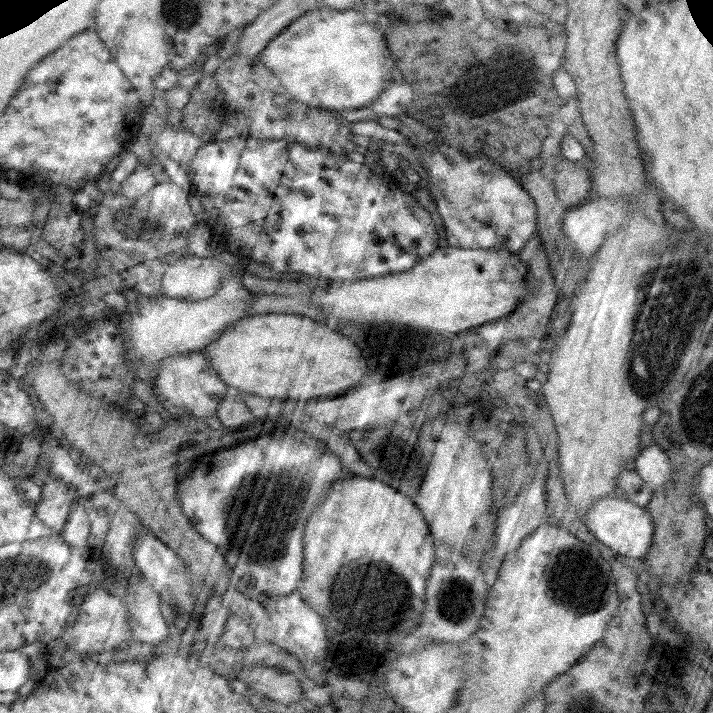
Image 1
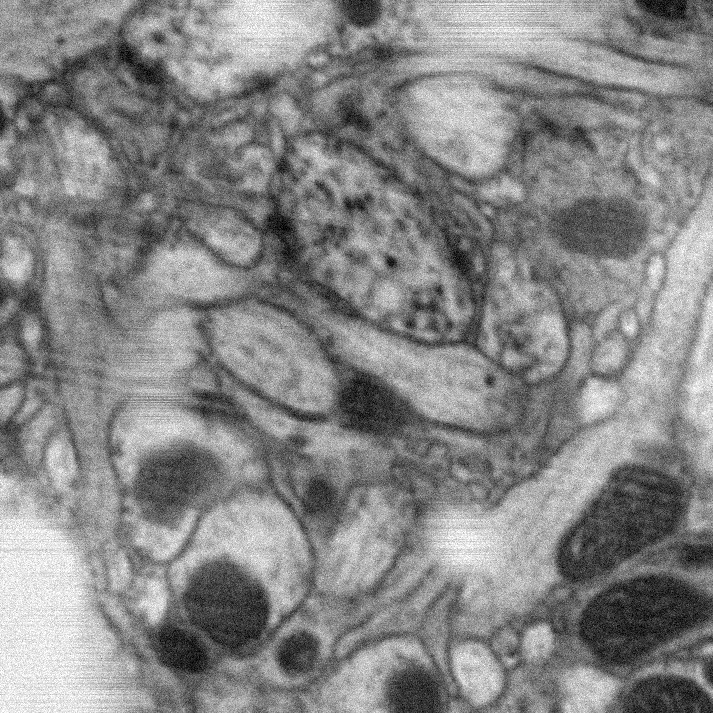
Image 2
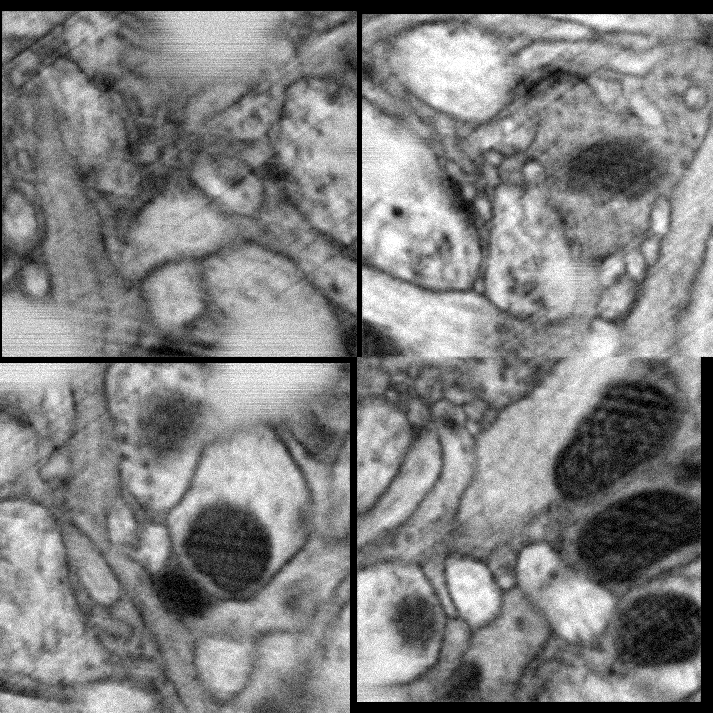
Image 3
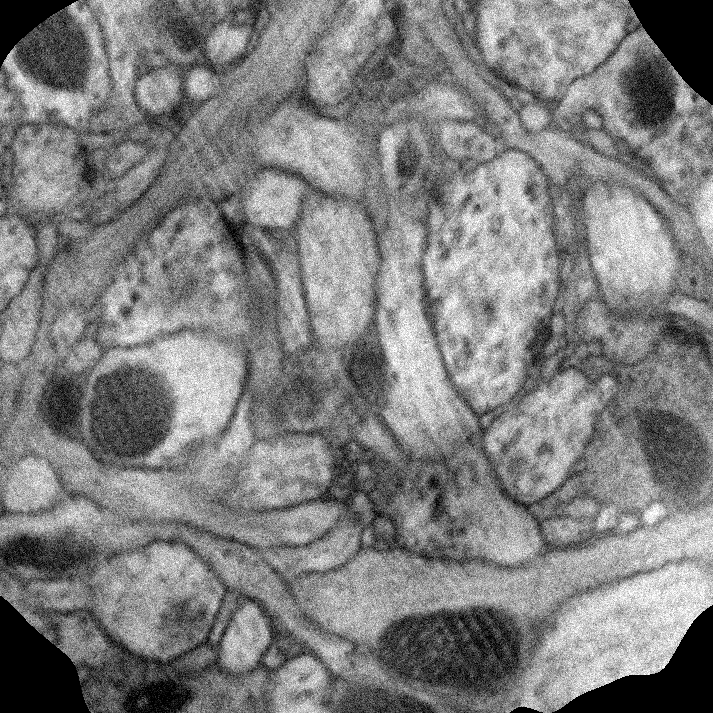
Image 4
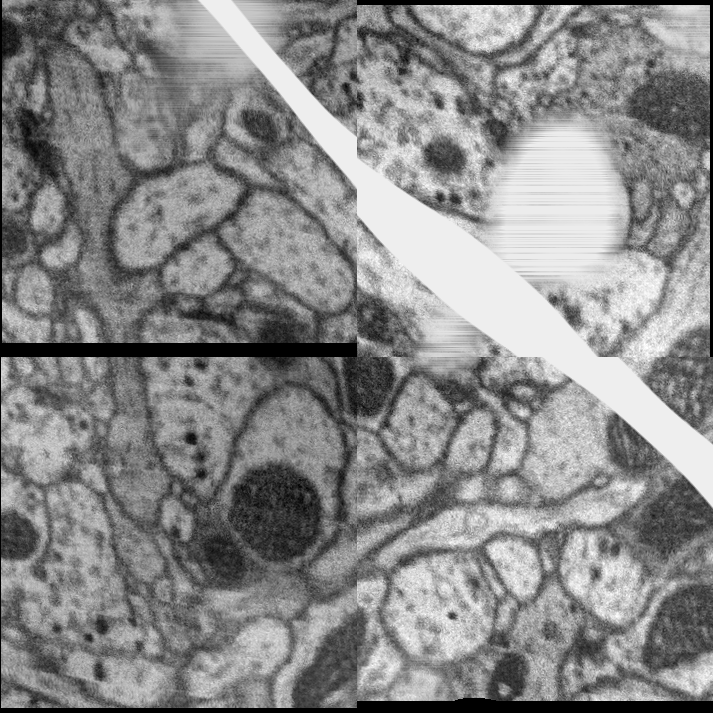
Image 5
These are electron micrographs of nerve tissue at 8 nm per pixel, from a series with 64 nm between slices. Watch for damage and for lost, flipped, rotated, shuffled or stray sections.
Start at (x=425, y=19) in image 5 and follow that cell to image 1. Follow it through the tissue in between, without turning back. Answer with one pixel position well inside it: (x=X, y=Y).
(x=332, y=58)

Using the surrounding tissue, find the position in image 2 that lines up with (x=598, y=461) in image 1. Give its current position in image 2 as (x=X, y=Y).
(x=493, y=606)

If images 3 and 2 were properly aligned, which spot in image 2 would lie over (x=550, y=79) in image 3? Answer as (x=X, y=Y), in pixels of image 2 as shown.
(x=547, y=133)

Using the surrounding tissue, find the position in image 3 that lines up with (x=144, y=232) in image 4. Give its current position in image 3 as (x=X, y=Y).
(x=102, y=415)

